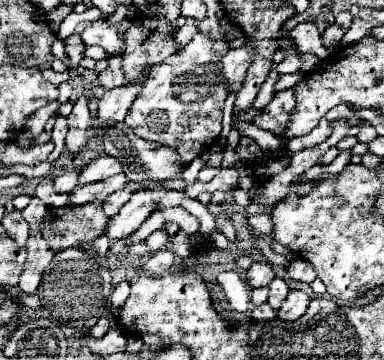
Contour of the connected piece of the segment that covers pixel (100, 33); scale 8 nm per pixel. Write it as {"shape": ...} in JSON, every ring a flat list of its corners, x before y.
{"shape":[[96,20,82,30,82,42,86,46,96,44,106,48,108,54,122,54,124,38,116,34,116,26,108,26,104,20]]}

